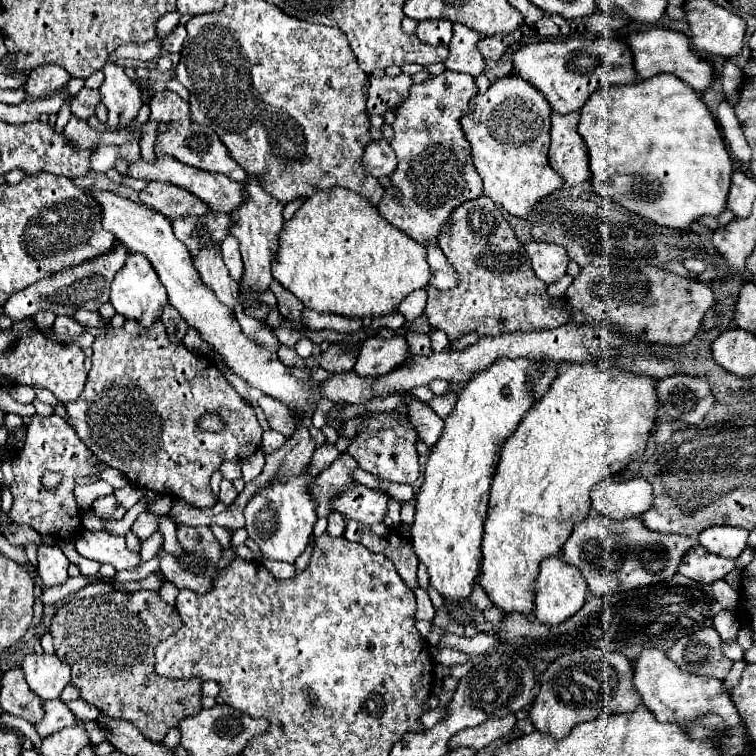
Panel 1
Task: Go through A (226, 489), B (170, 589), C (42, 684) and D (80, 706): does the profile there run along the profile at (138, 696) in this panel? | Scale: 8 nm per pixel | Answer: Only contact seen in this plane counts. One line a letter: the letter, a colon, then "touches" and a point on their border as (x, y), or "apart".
A: apart
B: touches (164, 600)
C: touches (67, 664)
D: touches (91, 704)

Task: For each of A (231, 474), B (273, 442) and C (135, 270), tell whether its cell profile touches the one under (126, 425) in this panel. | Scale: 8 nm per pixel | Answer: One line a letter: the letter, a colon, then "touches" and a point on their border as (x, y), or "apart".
A: touches (228, 460)
B: touches (261, 440)
C: touches (142, 325)

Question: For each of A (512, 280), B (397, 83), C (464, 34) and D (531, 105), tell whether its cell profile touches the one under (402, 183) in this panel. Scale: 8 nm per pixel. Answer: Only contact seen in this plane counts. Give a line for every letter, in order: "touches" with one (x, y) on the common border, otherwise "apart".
A: touches (452, 212)
B: touches (405, 99)
C: touches (460, 72)
D: touches (470, 144)

